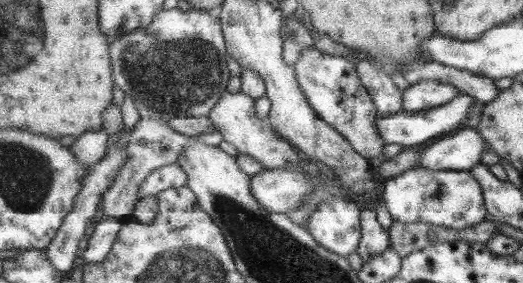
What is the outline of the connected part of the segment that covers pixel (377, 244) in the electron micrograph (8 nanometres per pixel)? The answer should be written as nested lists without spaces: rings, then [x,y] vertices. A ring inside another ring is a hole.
[[[366,208],[361,209],[361,222],[363,236],[360,239],[357,250],[362,260],[366,262],[377,254],[382,254],[384,250],[391,247],[390,233],[380,224],[377,211]]]

